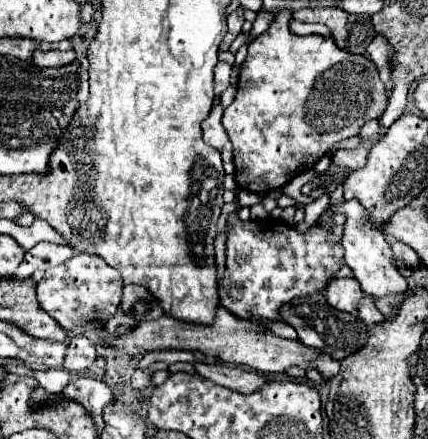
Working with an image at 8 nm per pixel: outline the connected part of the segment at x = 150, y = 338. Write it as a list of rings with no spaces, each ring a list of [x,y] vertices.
[[[220,305],[216,309],[216,317],[212,325],[186,323],[180,319],[172,319],[172,315],[162,315],[160,319],[138,323],[138,327],[132,333],[120,337],[116,345],[122,347],[122,351],[128,355],[140,355],[140,353],[156,351],[156,349],[192,349],[192,351],[202,351],[206,355],[216,355],[224,363],[242,363],[266,373],[282,373],[288,367],[298,365],[302,369],[316,367],[322,373],[322,377],[328,379],[338,375],[340,371],[340,361],[334,361],[324,351],[306,347],[300,341],[276,337],[272,331],[268,331],[266,327],[258,323],[252,323],[246,319],[234,319],[234,315],[230,315],[230,311],[226,311],[226,307],[220,307]]]

